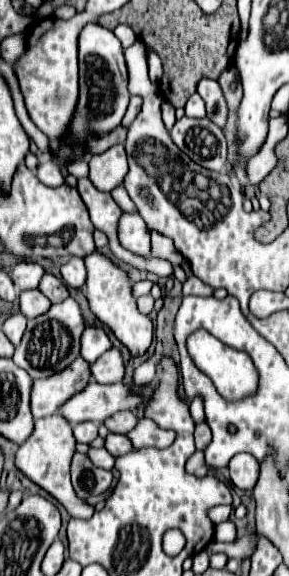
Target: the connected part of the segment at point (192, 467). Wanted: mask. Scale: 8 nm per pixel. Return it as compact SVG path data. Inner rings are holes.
M197 450L189 460L187 460L187 472L189 474L195 474L195 476L205 476L209 472L207 464L205 464L205 458L203 458L203 452Z

